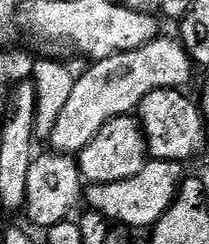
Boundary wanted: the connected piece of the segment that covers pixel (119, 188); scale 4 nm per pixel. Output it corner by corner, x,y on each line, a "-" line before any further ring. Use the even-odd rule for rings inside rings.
149,160
145,162
142,172
138,172
138,176
130,176
130,180
114,180
110,184
91,183
85,189
82,198
87,209
97,210
109,223
129,228
151,228
158,220
162,220
162,216
175,200
176,193
180,191
180,183
186,177
184,169
179,162

